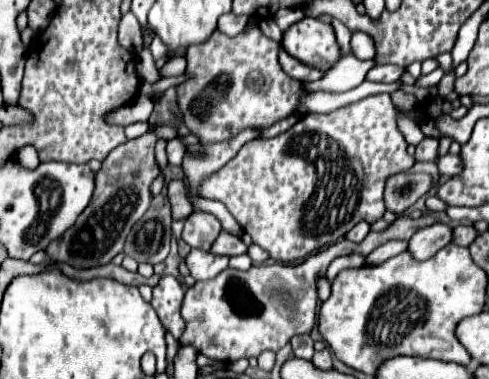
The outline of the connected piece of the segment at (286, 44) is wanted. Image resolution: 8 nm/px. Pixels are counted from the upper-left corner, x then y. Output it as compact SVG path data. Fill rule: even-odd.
M303 18L291 24L283 32L281 46L289 56L325 72L341 58L333 26L317 18Z

